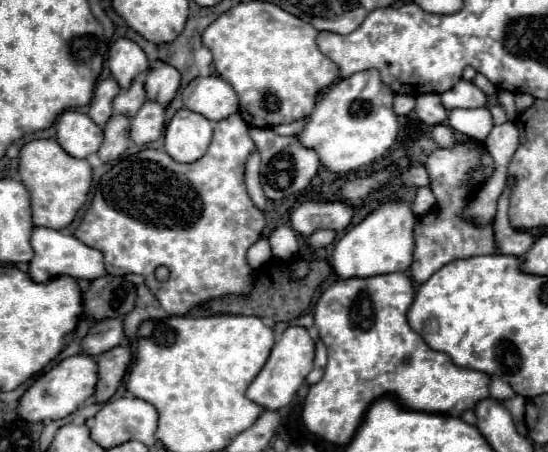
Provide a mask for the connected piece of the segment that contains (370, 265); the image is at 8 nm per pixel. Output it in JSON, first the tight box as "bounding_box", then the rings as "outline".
{"bounding_box":[331,201,417,279],"outline":[[[403,201],[379,205],[359,225],[349,229],[335,245],[331,267],[337,279],[375,277],[385,273],[407,271],[413,261],[413,225],[417,217]]]}

